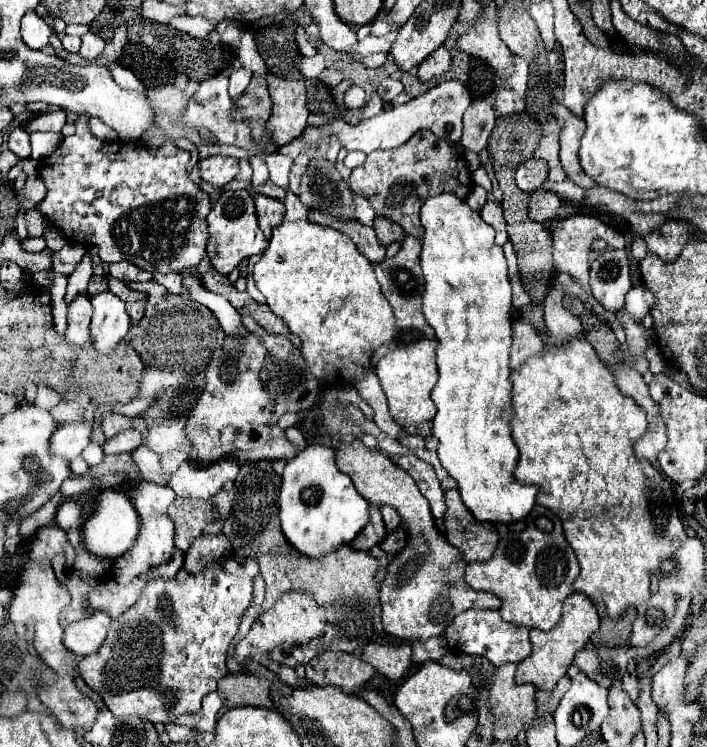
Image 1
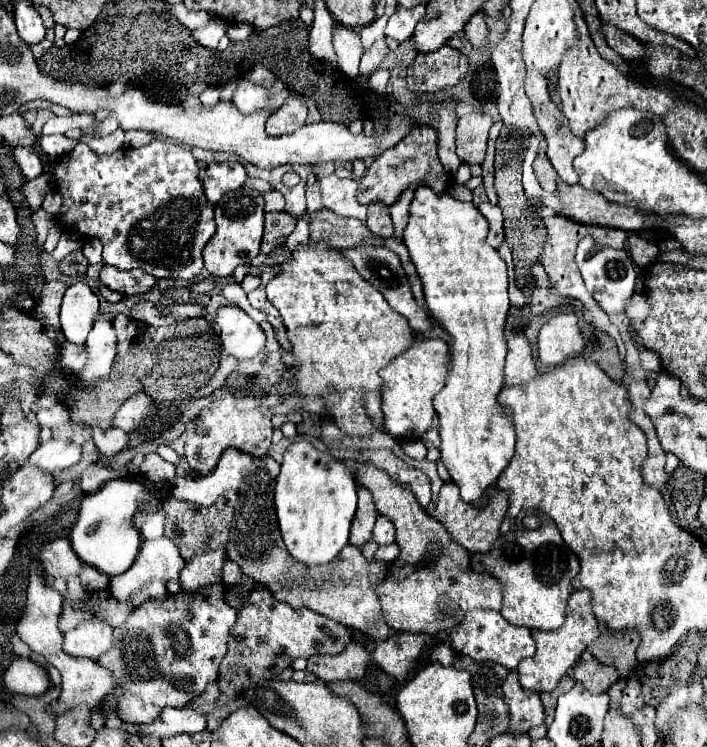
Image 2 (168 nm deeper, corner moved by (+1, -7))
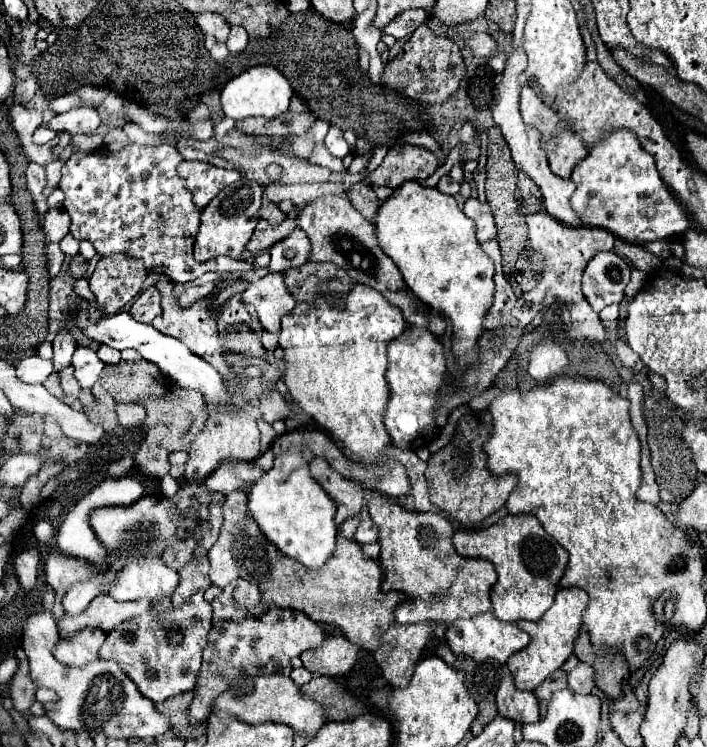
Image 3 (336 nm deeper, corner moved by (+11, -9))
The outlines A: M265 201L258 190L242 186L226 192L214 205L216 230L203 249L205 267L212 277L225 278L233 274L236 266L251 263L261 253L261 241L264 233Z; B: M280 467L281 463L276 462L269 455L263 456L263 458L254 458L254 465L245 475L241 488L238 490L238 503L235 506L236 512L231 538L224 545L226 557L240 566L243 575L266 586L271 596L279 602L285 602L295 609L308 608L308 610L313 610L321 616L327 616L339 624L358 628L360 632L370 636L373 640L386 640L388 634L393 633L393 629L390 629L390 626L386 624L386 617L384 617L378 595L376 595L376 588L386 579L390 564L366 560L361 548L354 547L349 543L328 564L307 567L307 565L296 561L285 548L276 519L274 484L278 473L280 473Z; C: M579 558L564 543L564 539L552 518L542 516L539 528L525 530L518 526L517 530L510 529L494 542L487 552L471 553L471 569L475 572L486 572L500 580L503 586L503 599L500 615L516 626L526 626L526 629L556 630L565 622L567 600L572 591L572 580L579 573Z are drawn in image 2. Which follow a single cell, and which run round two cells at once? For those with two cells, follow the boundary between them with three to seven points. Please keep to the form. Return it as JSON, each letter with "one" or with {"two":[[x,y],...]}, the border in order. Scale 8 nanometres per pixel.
{"A":"one","B":"one","C":"one"}

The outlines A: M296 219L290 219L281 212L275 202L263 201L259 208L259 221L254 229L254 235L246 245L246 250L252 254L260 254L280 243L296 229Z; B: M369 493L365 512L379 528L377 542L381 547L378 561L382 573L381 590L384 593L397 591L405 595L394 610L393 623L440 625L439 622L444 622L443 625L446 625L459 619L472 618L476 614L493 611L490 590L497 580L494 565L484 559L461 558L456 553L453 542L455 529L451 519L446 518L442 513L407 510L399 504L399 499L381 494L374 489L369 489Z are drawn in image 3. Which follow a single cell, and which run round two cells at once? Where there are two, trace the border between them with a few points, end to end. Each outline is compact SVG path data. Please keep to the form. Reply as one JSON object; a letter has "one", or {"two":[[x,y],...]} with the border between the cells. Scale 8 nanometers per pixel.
{"A":{"two":[[286,216],[277,223],[272,223],[265,218],[259,219]]},"B":"one"}

